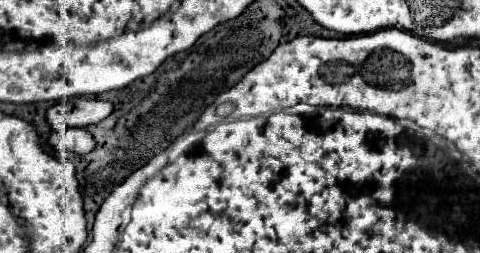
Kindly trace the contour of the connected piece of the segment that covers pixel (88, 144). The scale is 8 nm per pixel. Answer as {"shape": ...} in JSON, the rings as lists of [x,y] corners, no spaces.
{"shape":[[[69,127],[61,133],[53,133],[51,143],[59,153],[71,151],[71,153],[79,153],[79,155],[89,153],[95,147],[95,139],[85,127]]]}

